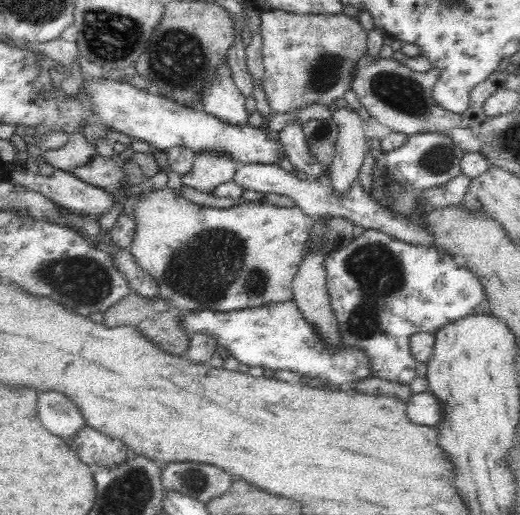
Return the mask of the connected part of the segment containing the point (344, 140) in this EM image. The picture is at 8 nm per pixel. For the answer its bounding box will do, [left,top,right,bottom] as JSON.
[327,103,366,197]

